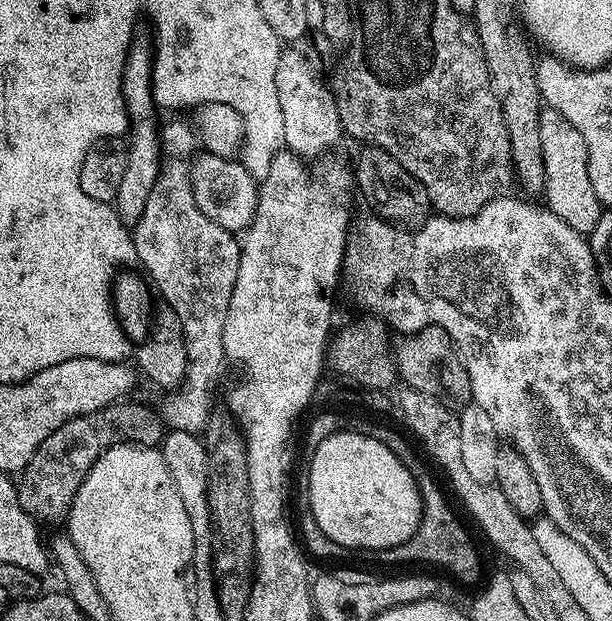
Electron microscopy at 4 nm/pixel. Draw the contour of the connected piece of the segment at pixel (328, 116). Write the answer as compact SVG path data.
M287 48L280 53L277 64L277 100L281 100L281 120L285 120L283 141L290 153L304 160L331 150L344 137L343 122L339 119L331 87L299 48Z

